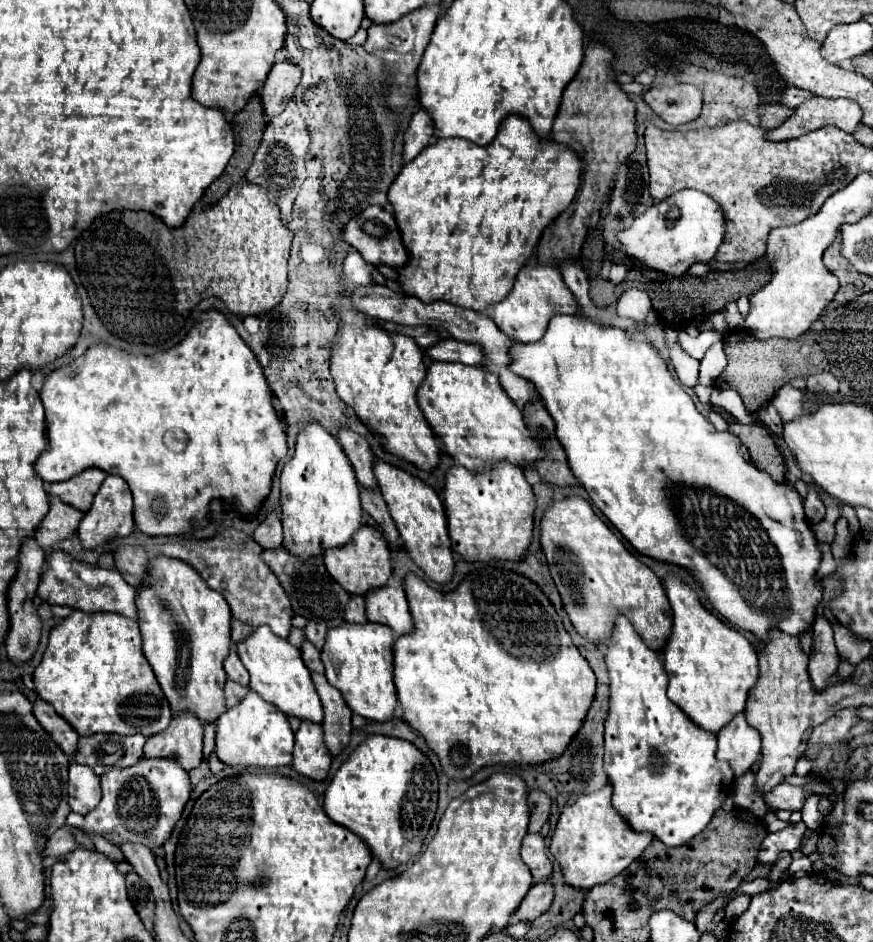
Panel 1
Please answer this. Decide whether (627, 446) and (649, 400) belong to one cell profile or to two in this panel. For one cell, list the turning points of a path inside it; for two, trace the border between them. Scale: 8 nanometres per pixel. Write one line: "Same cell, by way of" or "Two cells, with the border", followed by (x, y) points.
Same cell, by way of (637, 424)

